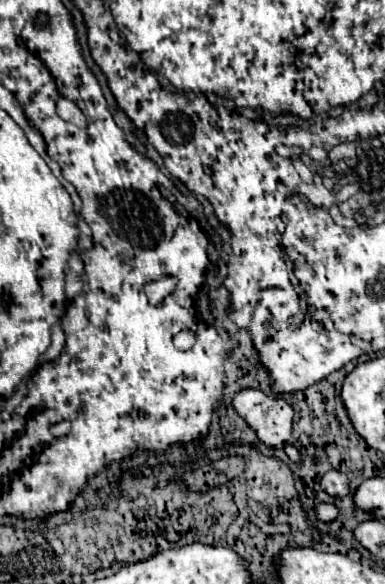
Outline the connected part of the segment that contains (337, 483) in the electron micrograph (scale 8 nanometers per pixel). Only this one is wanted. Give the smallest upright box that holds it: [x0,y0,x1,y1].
[320,469,348,497]

